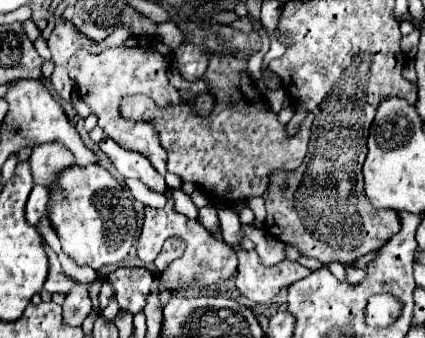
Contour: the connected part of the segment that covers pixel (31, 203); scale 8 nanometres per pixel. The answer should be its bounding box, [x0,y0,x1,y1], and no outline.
[26,185,48,225]

